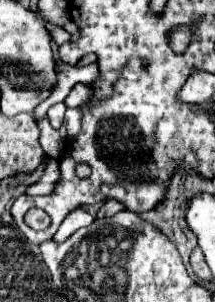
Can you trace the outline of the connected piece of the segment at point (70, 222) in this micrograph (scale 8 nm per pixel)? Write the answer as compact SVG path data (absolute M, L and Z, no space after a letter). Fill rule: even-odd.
M79 206L79 208L75 208L75 210L71 210L67 214L67 220L63 220L63 224L59 226L59 230L57 230L57 234L53 238L65 240L69 234L73 234L73 230L79 230L83 226L89 226L91 222L93 222L93 216L85 208Z

